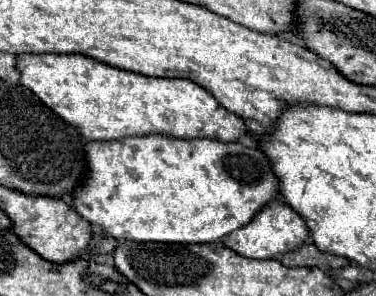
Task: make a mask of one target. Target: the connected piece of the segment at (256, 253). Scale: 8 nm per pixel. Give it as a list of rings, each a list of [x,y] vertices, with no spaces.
[[[272,200],[262,210],[258,210],[258,214],[254,214],[254,218],[246,226],[222,238],[222,244],[226,244],[226,248],[234,250],[240,256],[260,260],[260,258],[278,258],[278,254],[290,252],[300,244],[304,244],[306,238],[308,238],[308,230],[302,218],[298,218],[298,214],[294,214],[294,210],[286,206],[282,200]]]

